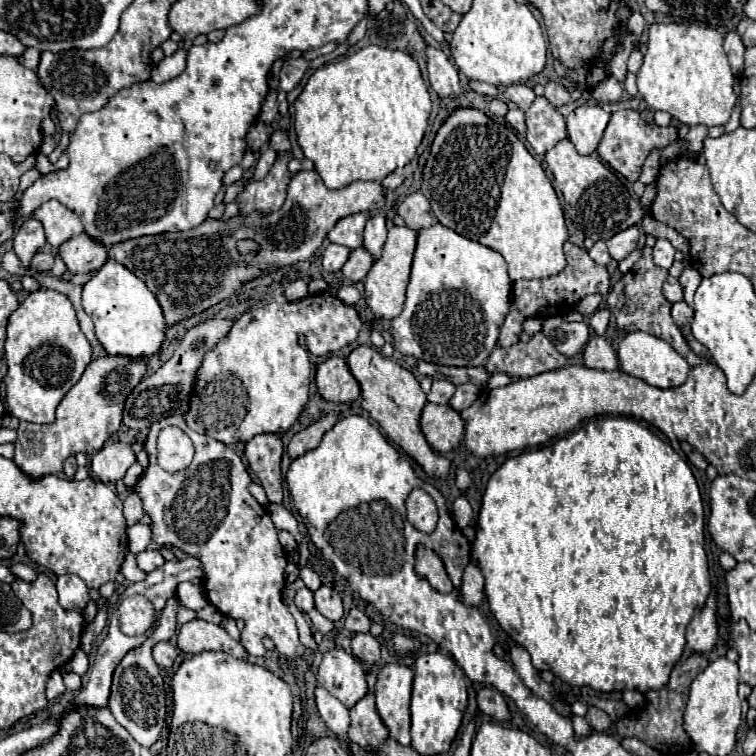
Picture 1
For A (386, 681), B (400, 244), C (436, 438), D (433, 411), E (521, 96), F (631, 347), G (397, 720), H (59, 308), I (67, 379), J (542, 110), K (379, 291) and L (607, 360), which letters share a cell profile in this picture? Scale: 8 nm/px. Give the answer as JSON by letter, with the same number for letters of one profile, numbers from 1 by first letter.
{"A":1,"B":2,"C":3,"D":3,"E":4,"F":5,"G":1,"H":6,"I":6,"J":7,"K":2,"L":8}

